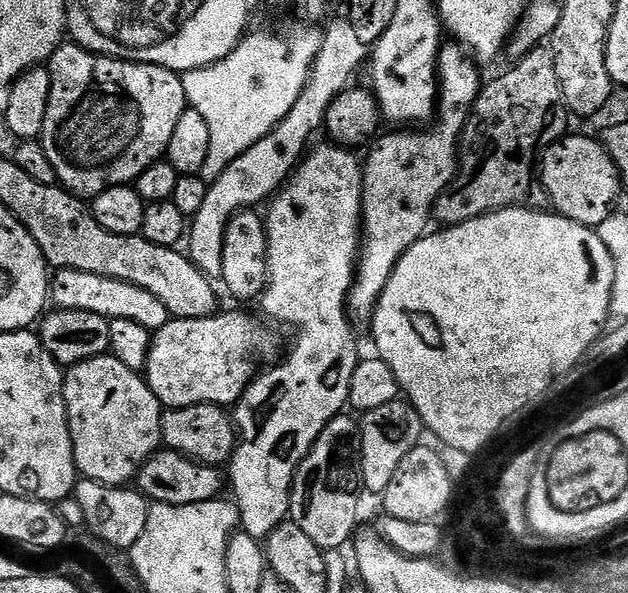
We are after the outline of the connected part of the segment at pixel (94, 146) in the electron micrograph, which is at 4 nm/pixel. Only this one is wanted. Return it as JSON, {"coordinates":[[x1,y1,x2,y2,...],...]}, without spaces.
{"coordinates":[[62,43,49,56,47,68,51,75,51,93,47,99,47,113,46,118,43,119,43,131,39,140,43,151,47,151,47,159,51,159,51,167,55,167,55,175,62,189,69,190,75,197,92,199,116,185,133,185,137,177,143,175,143,171,147,171,147,167,151,167,166,156,171,143,171,134,175,132,175,126,179,124,179,115,183,115,187,107,185,88,178,74,154,63,142,63,140,60,118,61,116,57,103,57,100,53,92,53,90,49,85,49,76,43]]}

